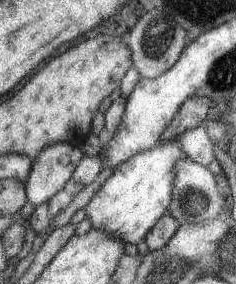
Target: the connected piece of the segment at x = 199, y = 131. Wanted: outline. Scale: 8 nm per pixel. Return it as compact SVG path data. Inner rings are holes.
M204 126L188 129L186 132L178 134L176 139L180 148L184 148L184 152L188 152L191 160L216 168L216 152L214 152L216 144L212 142L212 138Z

